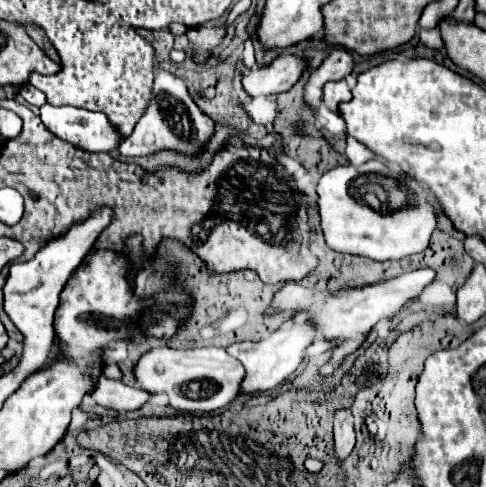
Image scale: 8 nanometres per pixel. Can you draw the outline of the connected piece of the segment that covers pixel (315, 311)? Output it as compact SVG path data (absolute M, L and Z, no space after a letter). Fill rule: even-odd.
M423 268L423 270L403 274L395 280L383 280L383 282L365 284L359 288L343 288L337 292L317 292L317 290L301 286L299 282L287 282L275 292L271 306L265 310L265 316L273 316L273 314L281 314L281 312L301 312L301 314L309 316L309 320L315 324L315 328L319 328L323 338L333 344L331 360L319 370L319 380L327 380L329 376L333 376L333 372L343 364L343 360L349 354L353 354L357 348L361 348L361 344L367 340L371 328L379 322L379 318L385 312L393 314L401 306L409 304L409 300L413 296L417 296L427 284L431 284L433 278L435 278L435 272L429 268Z

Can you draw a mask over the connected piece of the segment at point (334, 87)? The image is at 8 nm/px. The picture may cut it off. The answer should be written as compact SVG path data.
M345 80L329 82L323 88L323 102L335 114L339 114L339 104L341 102L349 102L349 100L351 100L351 92L349 92L349 86L347 86Z

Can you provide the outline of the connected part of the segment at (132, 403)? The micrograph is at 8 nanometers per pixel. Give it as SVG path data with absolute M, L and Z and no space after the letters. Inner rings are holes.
M101 376L95 382L95 388L89 392L91 400L103 408L111 408L117 412L131 412L141 408L149 400L149 392L125 386L119 380L109 380Z

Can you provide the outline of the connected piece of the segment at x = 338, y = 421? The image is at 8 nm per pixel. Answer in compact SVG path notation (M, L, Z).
M337 410L335 412L335 448L333 448L333 456L337 462L343 462L349 452L355 446L355 432L353 432L353 416L351 410Z

